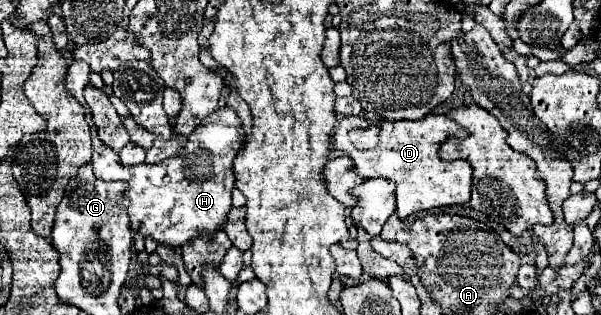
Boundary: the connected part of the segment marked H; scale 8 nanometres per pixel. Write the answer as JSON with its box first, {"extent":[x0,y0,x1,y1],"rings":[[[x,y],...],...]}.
{"extent":[91,108,244,246],"rings":[[[220,108],[194,128],[186,146],[170,160],[158,164],[122,166],[118,152],[102,144],[95,126],[91,128],[94,174],[102,180],[124,180],[128,184],[128,214],[134,230],[152,236],[160,244],[182,246],[196,234],[212,234],[222,228],[232,208],[234,170],[232,160],[244,142],[242,122],[232,108]]]}

